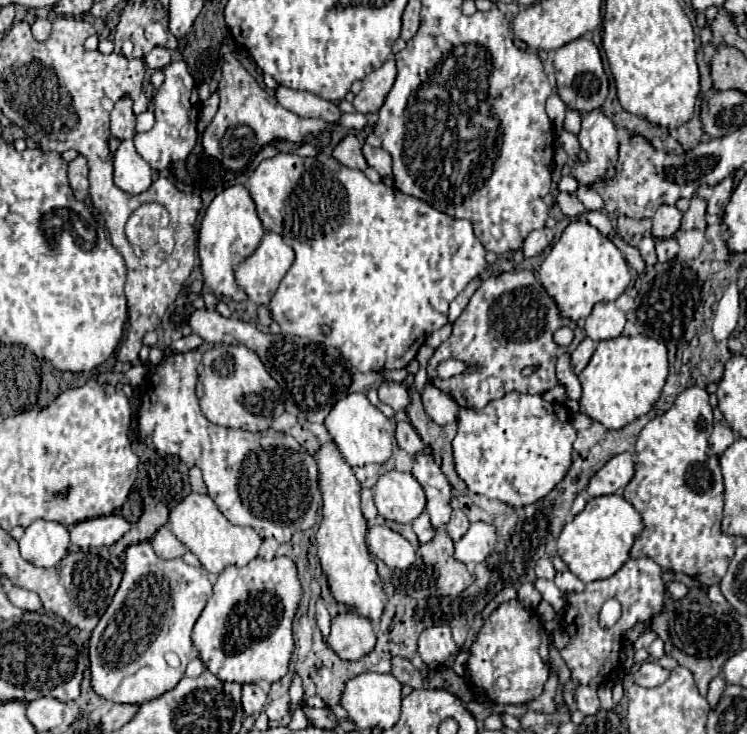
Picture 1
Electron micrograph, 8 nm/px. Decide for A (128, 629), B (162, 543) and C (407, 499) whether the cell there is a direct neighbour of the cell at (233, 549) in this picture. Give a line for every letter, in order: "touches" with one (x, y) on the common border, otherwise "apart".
A: touches (206, 571)
B: touches (177, 537)
C: apart

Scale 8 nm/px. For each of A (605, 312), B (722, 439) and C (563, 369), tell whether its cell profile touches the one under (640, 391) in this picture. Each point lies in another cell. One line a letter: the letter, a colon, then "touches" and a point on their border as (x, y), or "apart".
A: touches (608, 339)
B: apart
C: touches (581, 387)

